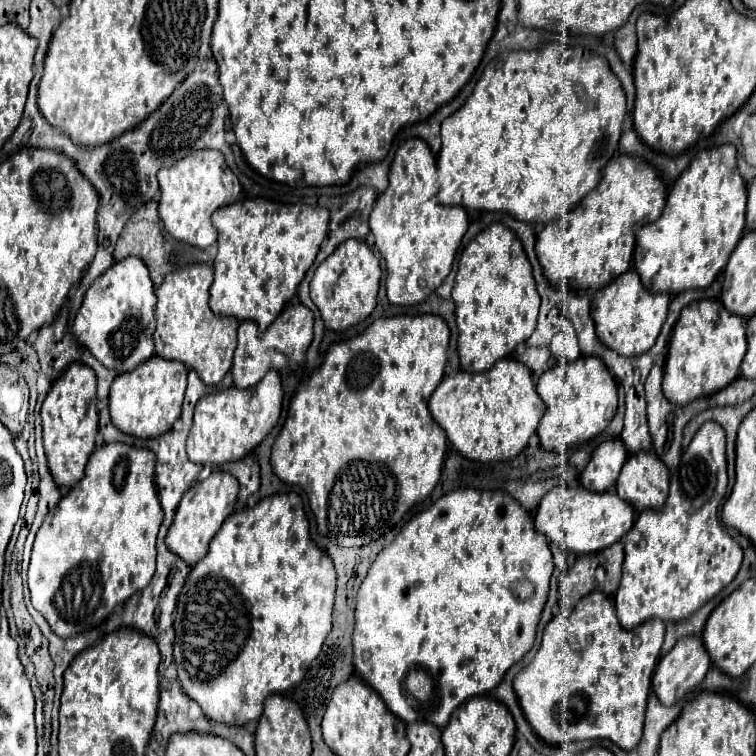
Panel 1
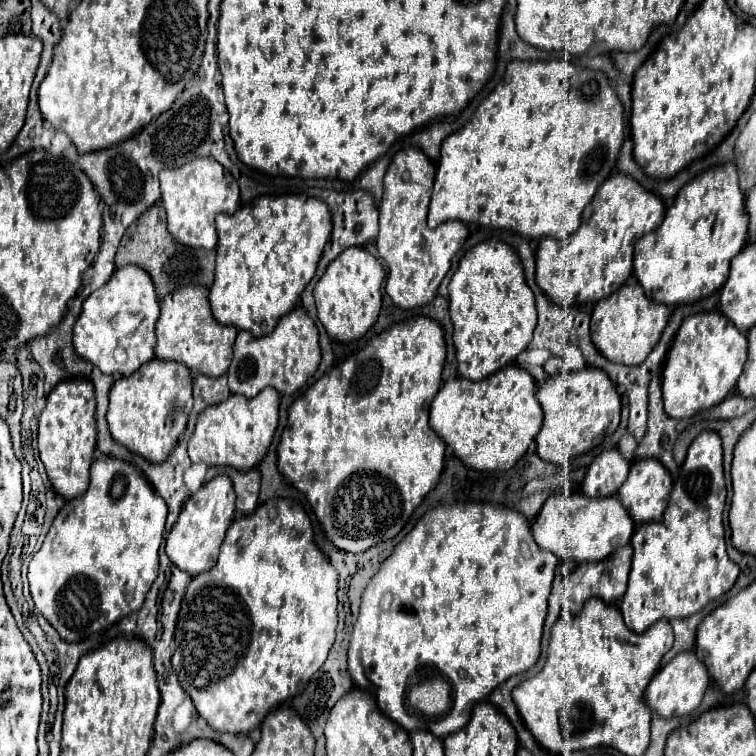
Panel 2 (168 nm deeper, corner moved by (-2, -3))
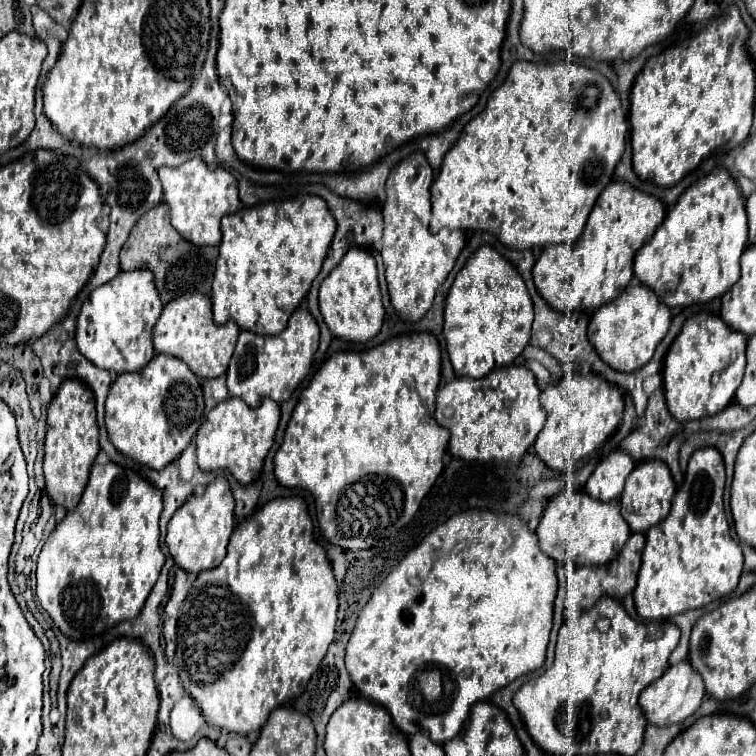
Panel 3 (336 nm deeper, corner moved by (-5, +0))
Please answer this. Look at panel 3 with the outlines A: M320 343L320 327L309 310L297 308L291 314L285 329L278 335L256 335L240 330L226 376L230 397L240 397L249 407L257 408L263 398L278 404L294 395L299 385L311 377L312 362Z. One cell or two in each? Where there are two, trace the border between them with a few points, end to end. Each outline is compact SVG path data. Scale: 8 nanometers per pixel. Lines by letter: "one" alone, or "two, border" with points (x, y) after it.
A: one

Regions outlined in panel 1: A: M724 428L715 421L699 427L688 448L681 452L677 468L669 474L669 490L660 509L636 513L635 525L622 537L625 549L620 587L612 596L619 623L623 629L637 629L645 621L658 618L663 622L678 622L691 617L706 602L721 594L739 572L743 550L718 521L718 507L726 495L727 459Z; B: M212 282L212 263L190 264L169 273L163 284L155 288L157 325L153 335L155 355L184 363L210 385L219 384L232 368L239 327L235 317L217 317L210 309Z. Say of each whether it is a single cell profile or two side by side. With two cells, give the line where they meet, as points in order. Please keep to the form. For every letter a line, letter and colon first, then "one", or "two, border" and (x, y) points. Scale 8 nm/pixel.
A: one
B: one

